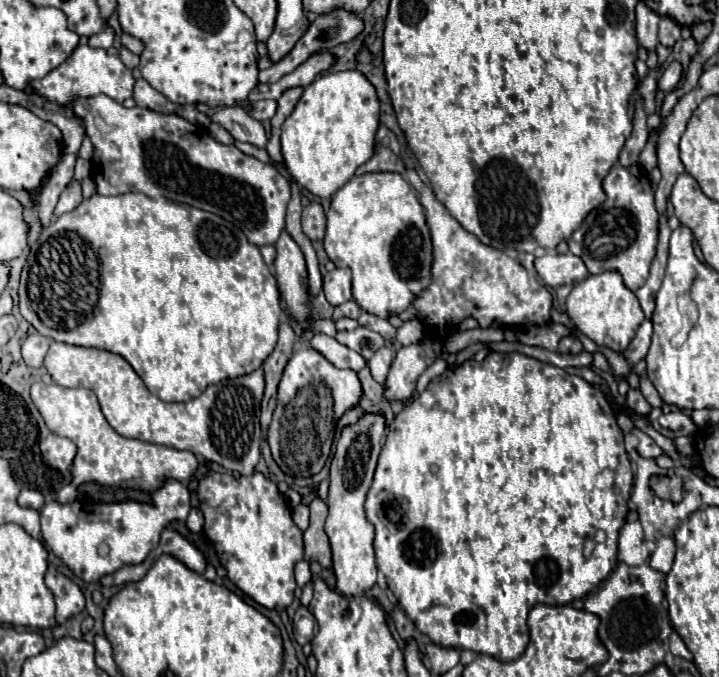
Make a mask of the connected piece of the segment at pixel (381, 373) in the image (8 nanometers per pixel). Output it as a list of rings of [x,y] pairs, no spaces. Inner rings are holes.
[[[386,346],[380,348],[372,360],[368,361],[368,367],[370,369],[371,375],[374,380],[378,380],[380,384],[384,387],[389,368],[394,360],[394,354],[391,350],[388,350]]]

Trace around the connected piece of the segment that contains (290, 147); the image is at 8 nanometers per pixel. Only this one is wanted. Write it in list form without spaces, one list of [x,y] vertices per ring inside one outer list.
[[[358,70],[346,72],[326,72],[318,76],[308,88],[300,102],[296,104],[294,112],[282,124],[282,154],[288,168],[288,174],[306,190],[310,190],[318,198],[330,198],[342,188],[356,172],[358,166],[368,162],[374,152],[374,136],[378,130],[378,116],[380,116],[380,102],[374,86],[368,78]]]

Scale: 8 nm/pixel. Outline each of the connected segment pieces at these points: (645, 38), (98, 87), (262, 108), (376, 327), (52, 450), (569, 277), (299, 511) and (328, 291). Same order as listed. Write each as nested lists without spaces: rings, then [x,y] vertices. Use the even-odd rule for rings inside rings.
[[[646,4],[636,6],[636,38],[644,50],[654,50],[658,44],[658,22],[660,16]]]
[[[78,46],[64,64],[48,72],[44,78],[32,82],[34,92],[62,106],[72,106],[72,96],[96,96],[96,94],[106,94],[116,102],[124,102],[126,98],[132,96],[132,88],[134,88],[132,70],[126,68],[118,56],[110,56],[106,54],[106,50],[90,46]]]
[[[260,100],[260,102],[256,102],[254,104],[254,110],[250,112],[256,120],[260,120],[260,122],[264,122],[264,120],[270,120],[272,116],[274,116],[274,112],[276,112],[276,100]]]
[[[362,312],[362,314],[360,314],[358,324],[360,324],[360,326],[366,326],[366,328],[370,328],[370,330],[378,332],[378,334],[382,334],[386,340],[394,338],[394,334],[396,334],[396,328],[394,328],[388,320],[382,320],[382,318],[372,316],[372,314],[366,314],[366,312]]]
[[[50,434],[46,440],[42,440],[40,450],[42,450],[44,460],[60,472],[68,472],[72,466],[72,460],[76,456],[76,444],[68,438],[62,438],[56,434]]]
[[[546,254],[534,260],[536,272],[546,286],[558,288],[562,284],[576,284],[588,276],[588,270],[576,254]]]
[[[298,504],[296,508],[292,509],[292,519],[296,522],[296,526],[298,526],[300,530],[306,530],[310,522],[309,507],[304,506],[304,504]]]
[[[334,268],[324,276],[324,294],[332,306],[344,304],[352,298],[352,272],[350,268]]]

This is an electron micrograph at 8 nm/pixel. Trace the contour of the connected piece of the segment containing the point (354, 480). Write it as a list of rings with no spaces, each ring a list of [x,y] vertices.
[[[366,412],[356,424],[344,426],[336,444],[336,454],[330,464],[330,490],[328,490],[328,518],[326,534],[332,544],[334,572],[338,580],[338,590],[346,596],[356,596],[370,590],[376,584],[376,558],[374,558],[374,526],[366,520],[364,500],[372,484],[376,470],[376,460],[382,448],[382,438],[386,430],[384,414]]]

